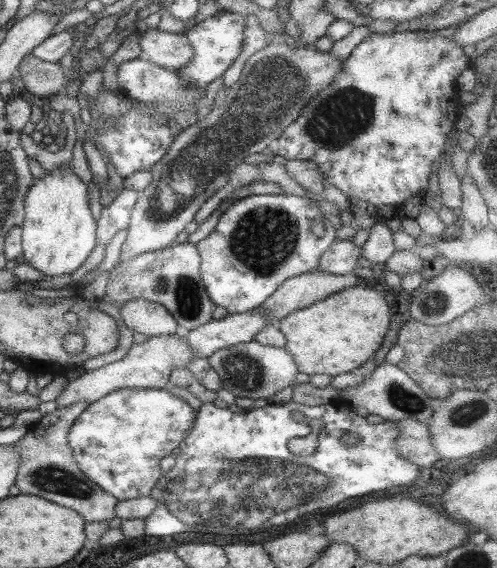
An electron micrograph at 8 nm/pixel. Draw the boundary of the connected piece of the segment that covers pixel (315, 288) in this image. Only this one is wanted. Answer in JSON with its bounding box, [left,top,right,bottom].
[258,269,361,322]

